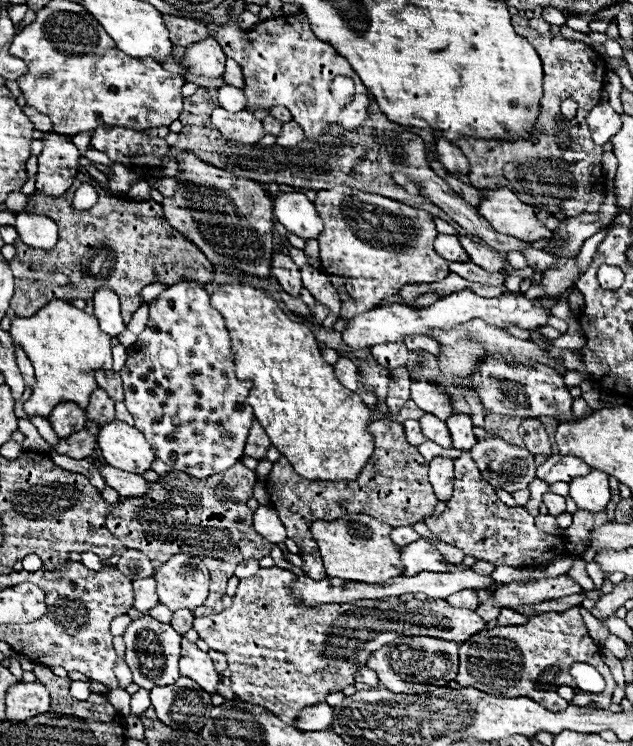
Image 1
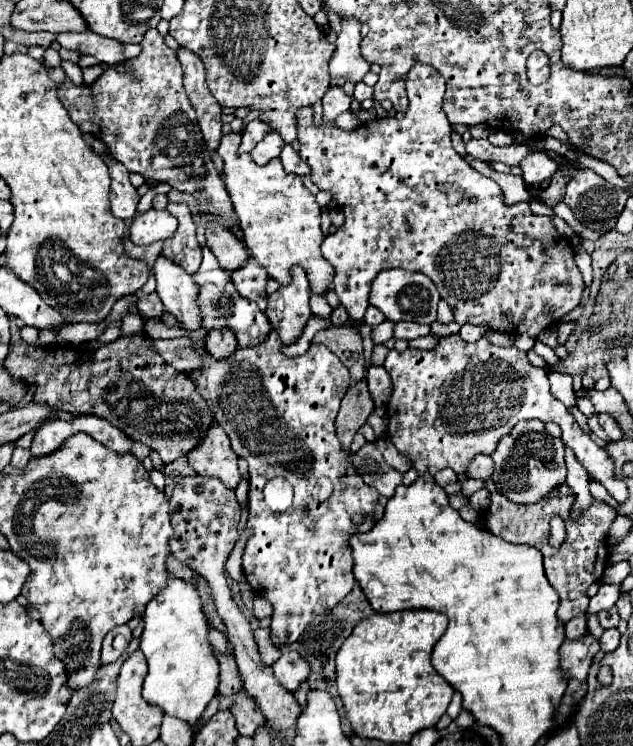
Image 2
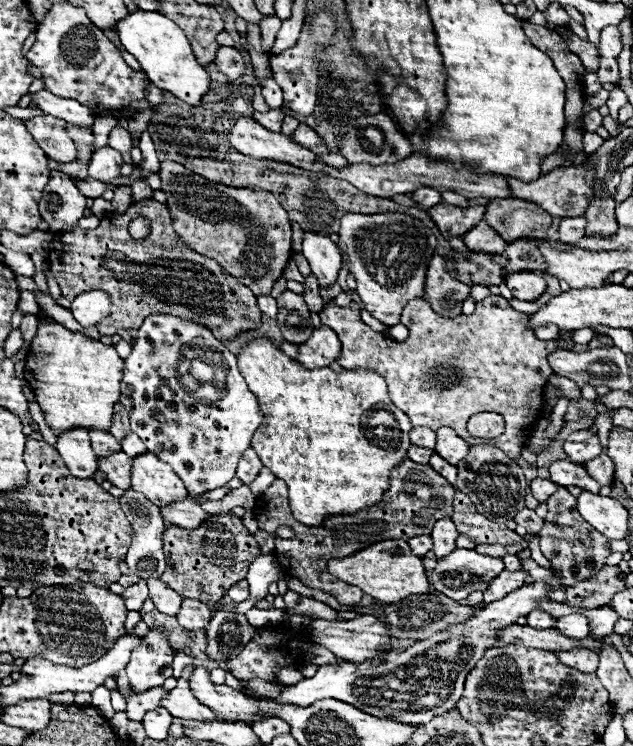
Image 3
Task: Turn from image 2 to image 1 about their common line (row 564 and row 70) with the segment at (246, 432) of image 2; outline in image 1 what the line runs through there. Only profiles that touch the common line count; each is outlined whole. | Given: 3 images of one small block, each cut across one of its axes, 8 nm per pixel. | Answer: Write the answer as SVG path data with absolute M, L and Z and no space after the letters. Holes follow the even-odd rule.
M304 12L264 20L252 30L240 30L238 18L232 16L230 24L210 24L208 30L210 36L220 42L226 56L242 66L248 108L286 106L292 112L292 120L302 126L306 138L318 138L330 124L340 124L344 130L356 130L368 118L368 104L372 98L370 92L354 74L348 60L328 42L312 34ZM336 76L348 76L354 80L356 92L350 102L340 104L332 96L330 84Z

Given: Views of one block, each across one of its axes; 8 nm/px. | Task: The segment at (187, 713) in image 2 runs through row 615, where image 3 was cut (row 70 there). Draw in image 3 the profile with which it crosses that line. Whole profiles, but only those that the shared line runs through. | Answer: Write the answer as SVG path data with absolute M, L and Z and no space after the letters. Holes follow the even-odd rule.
M136 10L128 14L124 20L120 20L116 28L120 34L120 42L140 62L142 70L148 74L154 86L172 92L176 98L188 104L200 104L202 96L208 92L210 76L204 70L204 66L196 62L188 38L170 18L162 16L160 12Z

